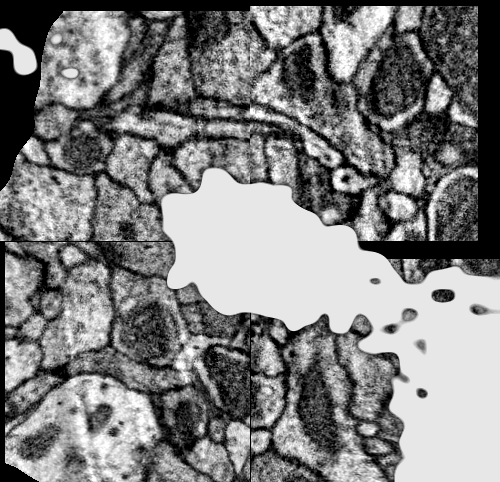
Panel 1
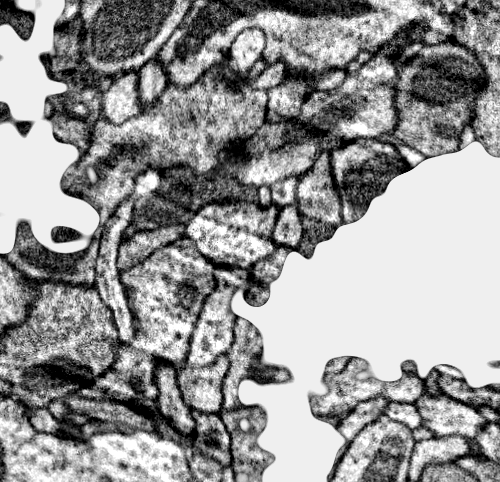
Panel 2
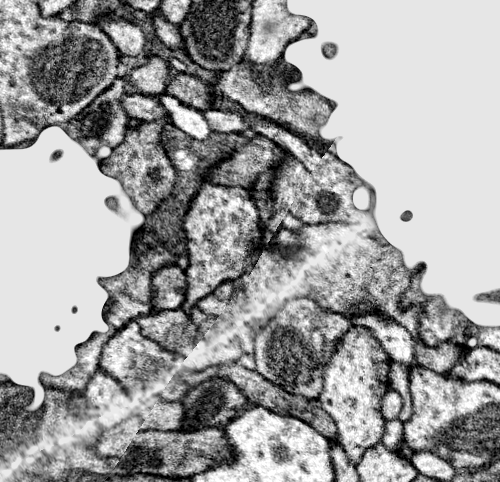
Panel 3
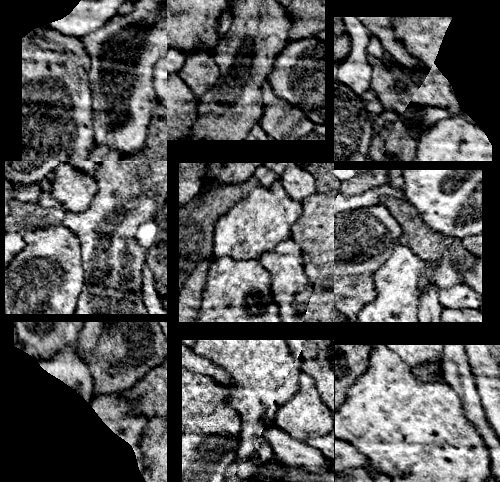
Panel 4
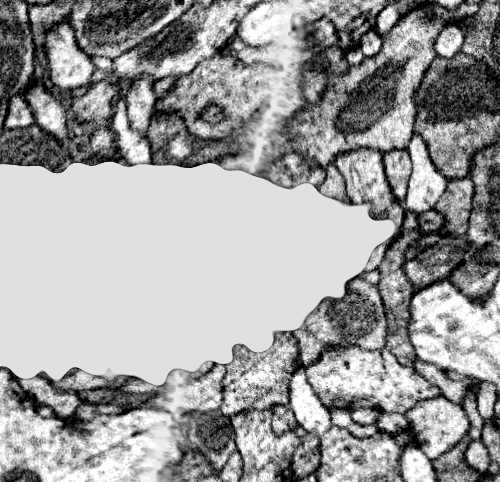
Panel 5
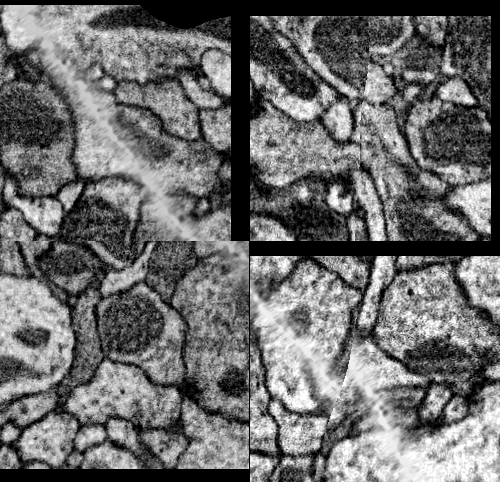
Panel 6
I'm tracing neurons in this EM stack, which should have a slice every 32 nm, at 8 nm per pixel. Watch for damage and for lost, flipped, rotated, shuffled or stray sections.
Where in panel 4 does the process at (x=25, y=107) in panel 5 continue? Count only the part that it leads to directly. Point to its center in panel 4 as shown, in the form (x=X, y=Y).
(x=10, y=244)

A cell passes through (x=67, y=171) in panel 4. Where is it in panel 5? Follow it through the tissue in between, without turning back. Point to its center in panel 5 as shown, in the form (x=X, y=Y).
(x=95, y=105)

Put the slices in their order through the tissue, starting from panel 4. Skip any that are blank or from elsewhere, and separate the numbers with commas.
4, 2, 6, 1, 3, 5

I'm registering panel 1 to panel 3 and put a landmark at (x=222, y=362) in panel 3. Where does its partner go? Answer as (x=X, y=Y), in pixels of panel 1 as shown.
(x=201, y=379)

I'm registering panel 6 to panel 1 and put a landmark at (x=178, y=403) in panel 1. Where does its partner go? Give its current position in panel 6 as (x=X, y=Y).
(x=73, y=276)

